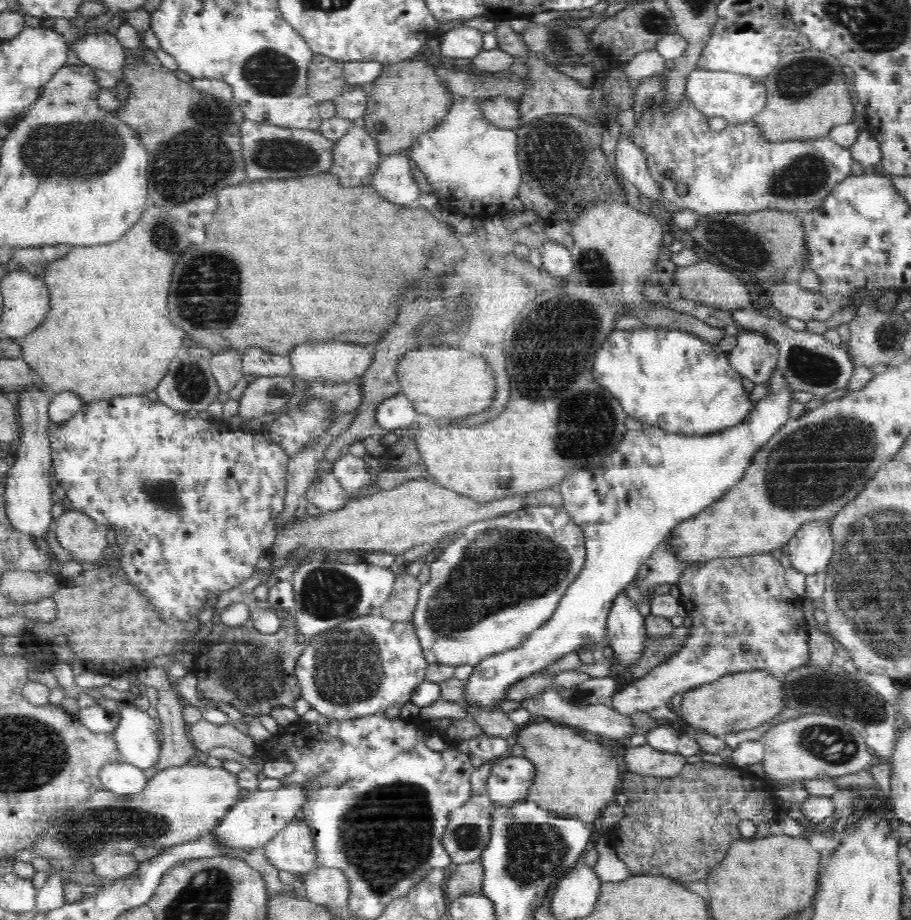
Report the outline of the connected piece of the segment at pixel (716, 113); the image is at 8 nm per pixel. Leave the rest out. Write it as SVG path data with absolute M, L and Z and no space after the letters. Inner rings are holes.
M698 68L689 73L685 96L692 101L694 108L704 114L704 117L708 119L720 117L730 125L738 125L749 122L764 110L768 92L764 82L754 81L752 77Z

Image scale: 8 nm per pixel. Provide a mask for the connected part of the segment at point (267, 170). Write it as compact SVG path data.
M251 120L240 122L244 162L250 180L266 178L301 178L317 176L320 172L331 172L335 141L328 140L317 130L286 128L270 123L257 123Z

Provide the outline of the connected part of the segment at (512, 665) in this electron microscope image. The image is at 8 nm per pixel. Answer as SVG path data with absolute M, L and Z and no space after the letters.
M773 370L767 383L767 395L755 403L754 410L744 419L744 424L710 435L694 436L666 433L661 428L647 425L640 431L627 430L624 433L625 437L610 456L584 470L573 472L562 480L559 491L563 498L563 507L584 534L587 555L584 569L568 588L554 614L540 628L528 635L522 646L485 657L474 667L472 675L467 678L470 684L466 686L468 702L476 704L470 707L499 707L506 701L507 692L522 678L542 671L576 648L585 648L594 642L601 642L606 635L607 618L612 602L633 582L641 565L659 548L675 526L720 500L720 496L724 496L724 492L728 492L728 488L732 488L732 485L744 476L756 452L768 444L768 440L790 420L792 388L784 379L782 371Z

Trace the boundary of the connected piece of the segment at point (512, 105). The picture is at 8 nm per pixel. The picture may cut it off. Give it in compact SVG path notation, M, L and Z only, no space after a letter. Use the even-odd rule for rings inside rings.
M493 97L484 102L484 119L498 128L516 129L522 123L519 102L510 97Z

